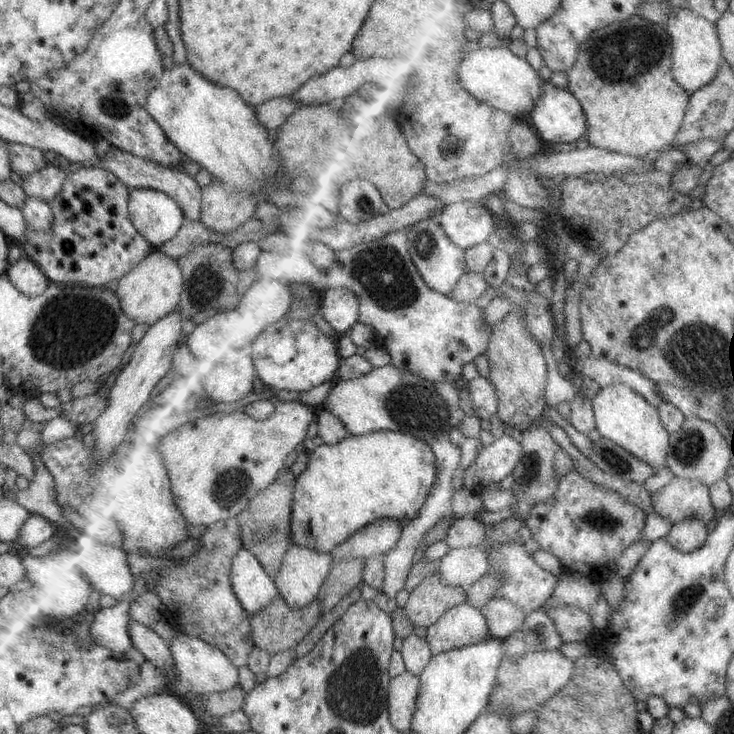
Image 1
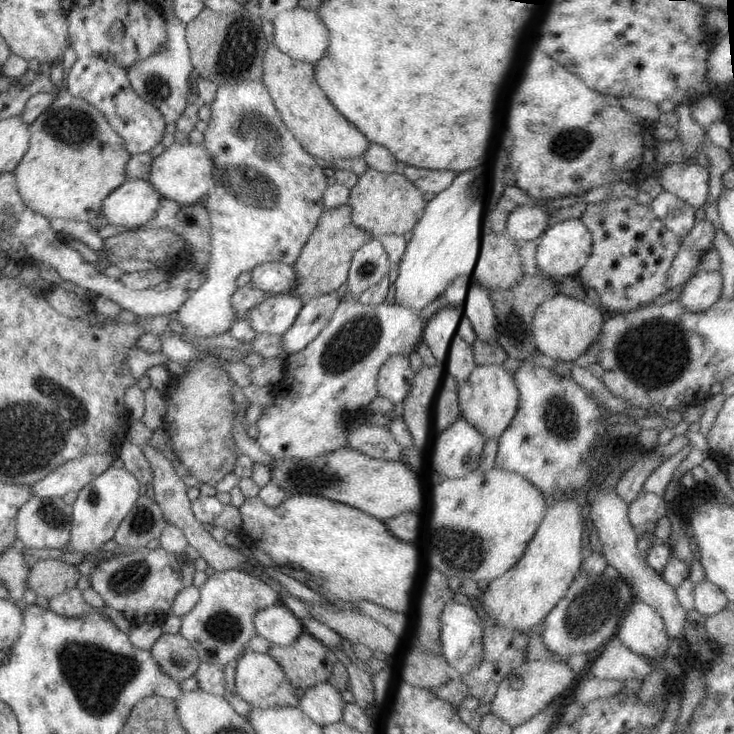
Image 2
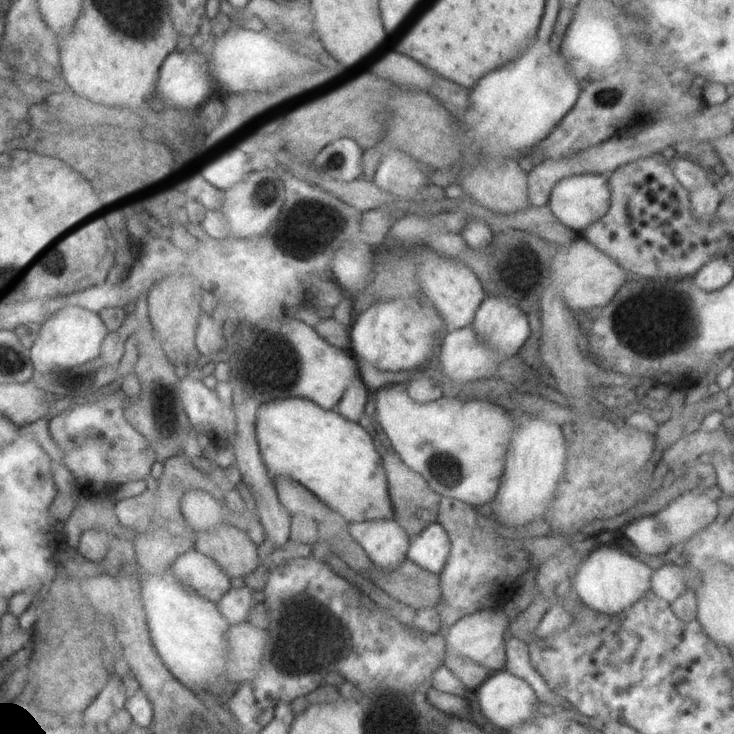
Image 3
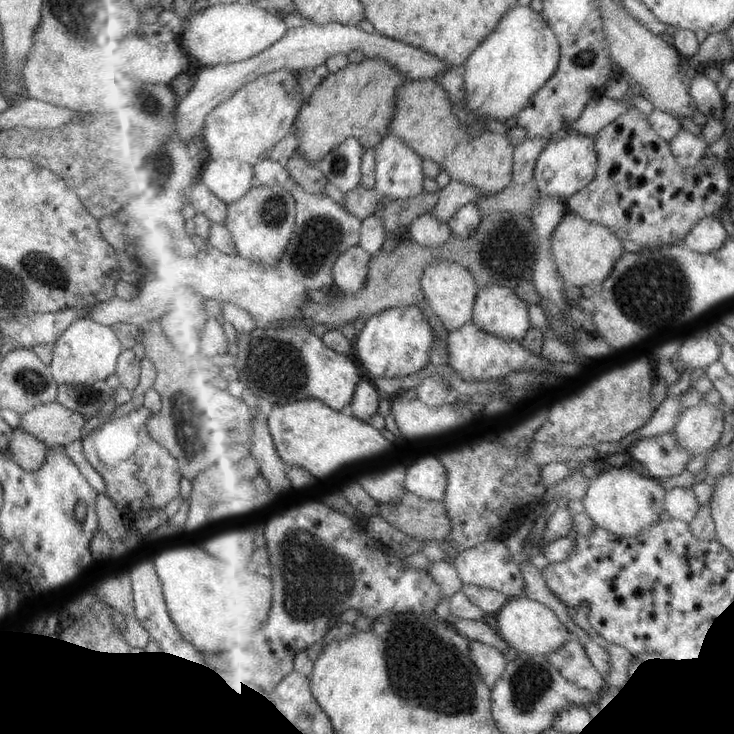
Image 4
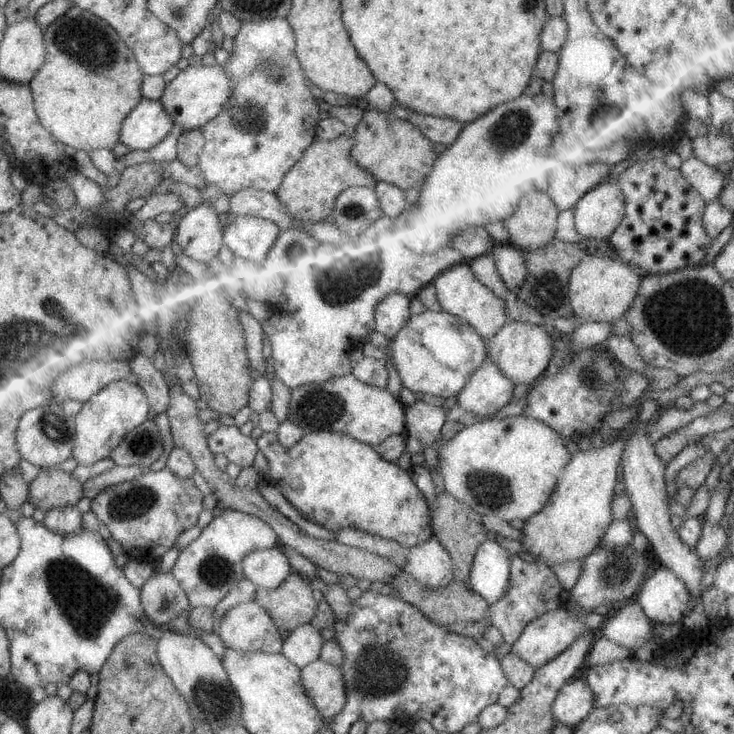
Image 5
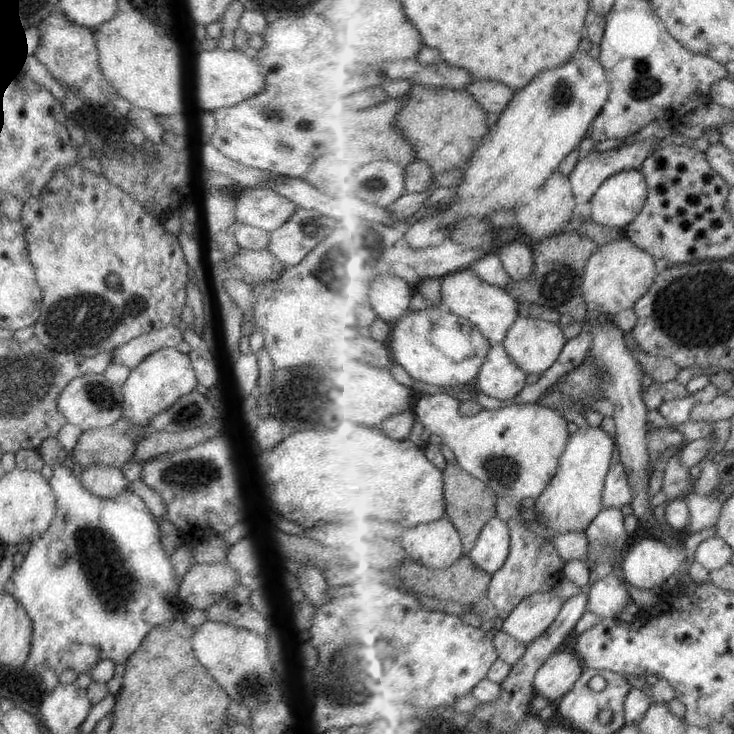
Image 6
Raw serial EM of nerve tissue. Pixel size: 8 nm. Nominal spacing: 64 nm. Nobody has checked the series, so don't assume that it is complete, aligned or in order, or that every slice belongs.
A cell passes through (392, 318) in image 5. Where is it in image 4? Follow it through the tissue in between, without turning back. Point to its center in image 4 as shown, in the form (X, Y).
(350, 270)

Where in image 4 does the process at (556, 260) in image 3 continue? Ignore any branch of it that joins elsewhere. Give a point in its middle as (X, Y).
(583, 252)

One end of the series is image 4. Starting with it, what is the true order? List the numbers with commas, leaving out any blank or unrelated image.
4, 3, 1, 6, 5, 2

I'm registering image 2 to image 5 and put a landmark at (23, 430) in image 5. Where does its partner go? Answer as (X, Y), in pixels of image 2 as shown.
(19, 521)

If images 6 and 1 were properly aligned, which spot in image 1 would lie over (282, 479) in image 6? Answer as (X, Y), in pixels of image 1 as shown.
(426, 481)

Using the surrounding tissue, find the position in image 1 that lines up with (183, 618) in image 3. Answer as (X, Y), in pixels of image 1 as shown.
(462, 671)

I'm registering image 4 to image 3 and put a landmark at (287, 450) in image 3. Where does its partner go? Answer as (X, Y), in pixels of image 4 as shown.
(301, 447)

